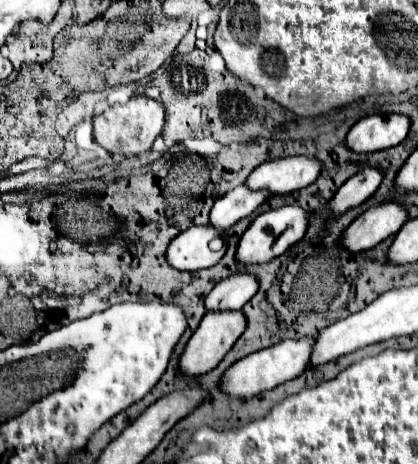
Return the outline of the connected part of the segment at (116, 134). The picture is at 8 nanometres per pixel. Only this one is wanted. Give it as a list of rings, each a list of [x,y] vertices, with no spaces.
[[[134,96],[126,104],[114,104],[104,110],[94,120],[94,140],[106,148],[110,154],[124,154],[136,156],[150,150],[156,136],[162,132],[164,126],[164,108],[160,102],[150,100],[146,96]]]

